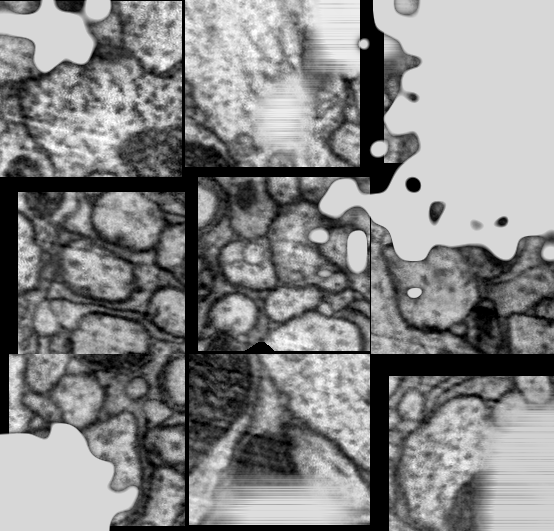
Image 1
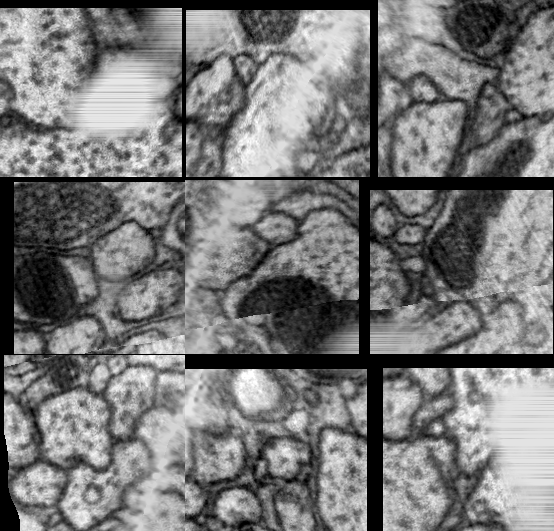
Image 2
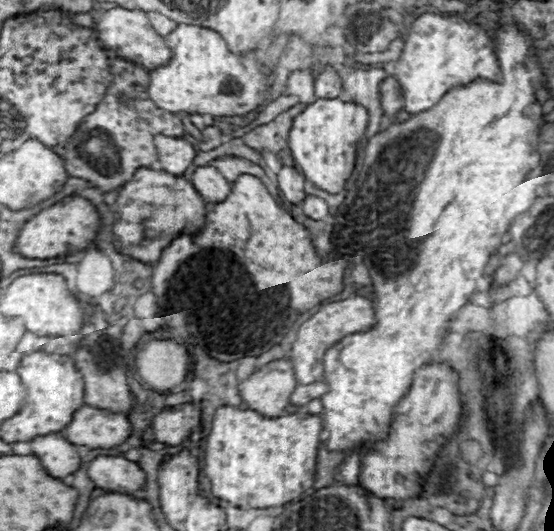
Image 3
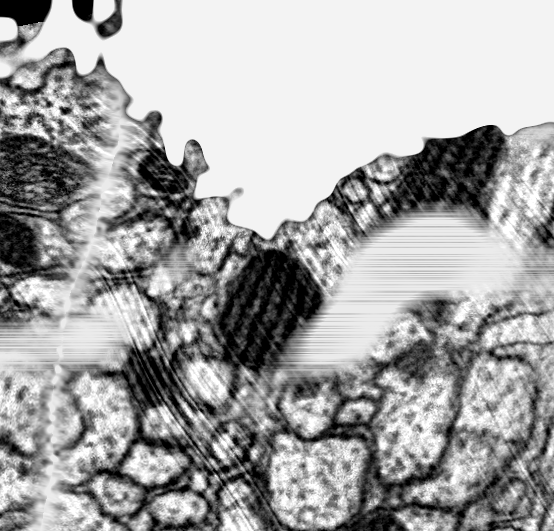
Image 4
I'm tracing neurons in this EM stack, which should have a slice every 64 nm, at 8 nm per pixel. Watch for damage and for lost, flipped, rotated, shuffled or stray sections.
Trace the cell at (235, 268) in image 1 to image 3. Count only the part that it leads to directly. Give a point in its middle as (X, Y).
(93, 427)

